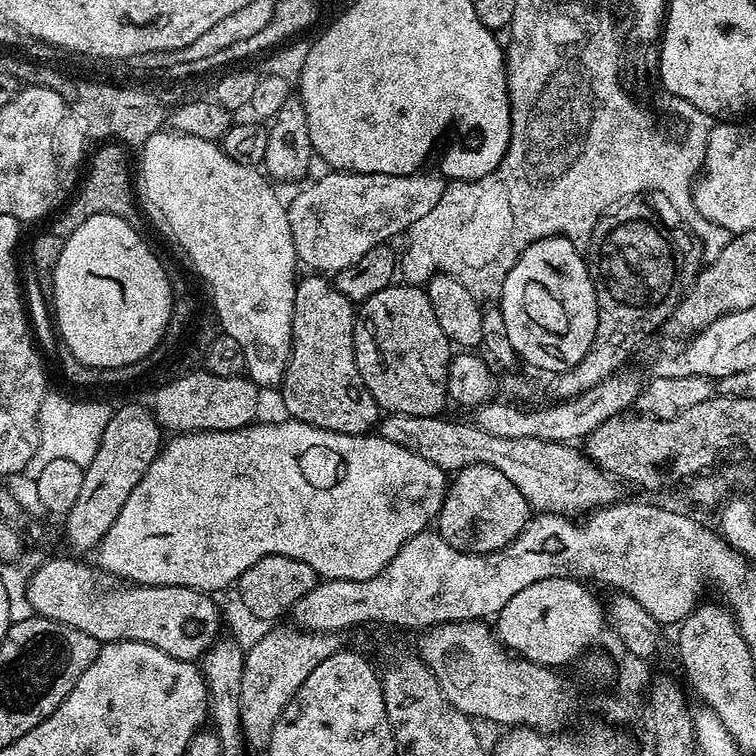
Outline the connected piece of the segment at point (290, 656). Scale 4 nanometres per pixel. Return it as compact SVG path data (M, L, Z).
M272 626L265 636L260 636L256 641L253 642L252 648L250 647L244 653L244 669L242 670L242 694L240 695L240 717L242 718L242 730L244 731L244 738L249 747L249 749L260 750L267 749L270 738L272 737L272 731L274 726L278 722L278 718L282 714L282 710L286 710L286 706L294 698L296 691L302 687L306 682L306 678L310 678L310 674L314 670L314 666L322 666L322 662L326 662L326 658L330 658L334 653L341 651L342 644L340 644L341 637L334 632L314 632L311 630L301 630L299 627L291 626L292 628L276 628L280 626Z

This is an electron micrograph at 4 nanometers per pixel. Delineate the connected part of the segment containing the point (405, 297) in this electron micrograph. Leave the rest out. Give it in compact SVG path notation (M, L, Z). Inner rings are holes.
M393 282L387 288L378 290L378 294L370 294L370 298L363 300L356 312L354 354L356 355L358 374L362 374L366 390L370 390L374 402L378 402L378 406L385 413L397 412L398 414L414 414L415 416L439 416L445 411L443 409L444 403L448 404L450 400L447 390L447 372L454 355L454 345L451 340L446 338L446 334L442 334L442 326L438 326L438 318L434 315L434 306L430 306L430 298L423 287L407 282Z

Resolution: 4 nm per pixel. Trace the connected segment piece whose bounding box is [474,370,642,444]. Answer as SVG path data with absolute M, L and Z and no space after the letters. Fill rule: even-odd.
M624 370L574 400L552 402L549 408L536 408L533 412L527 412L524 408L511 408L508 404L496 404L497 402L481 404L475 409L474 423L486 434L498 438L538 438L559 444L580 442L598 430L606 418L627 413L635 405L641 387L641 381L636 381L628 370Z

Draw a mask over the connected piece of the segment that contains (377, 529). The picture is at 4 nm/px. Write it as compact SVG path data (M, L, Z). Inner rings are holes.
M283 418L277 424L260 424L261 422L253 422L240 429L230 429L225 432L186 432L176 434L171 437L172 441L165 443L160 449L160 453L154 458L154 462L146 470L146 474L142 474L142 482L138 482L138 486L134 486L134 490L130 490L130 498L126 498L126 502L122 505L122 510L118 514L118 518L114 522L114 526L110 526L110 530L106 530L106 534L100 539L98 545L98 553L100 552L100 564L112 576L121 576L121 581L131 582L132 584L157 584L158 586L178 586L179 588L196 588L199 592L209 594L217 594L223 588L228 588L239 581L242 574L246 574L246 570L250 570L250 566L254 566L254 562L258 562L267 556L285 556L286 558L294 558L298 562L306 562L306 566L310 566L315 570L317 577L324 580L365 580L366 578L374 578L381 570L390 562L390 558L394 558L394 554L398 554L398 550L402 550L402 546L410 538L414 538L414 534L425 531L429 527L428 524L437 519L440 515L440 507L444 501L444 493L448 490L449 481L446 479L446 473L438 466L434 466L434 462L426 462L426 458L422 458L418 454L414 454L410 450L406 450L402 446L394 446L394 442L386 442L379 434L365 434L362 436L347 436L341 432L331 432L330 430L322 430L315 428L309 424L304 424L301 420L293 420L291 418Z

